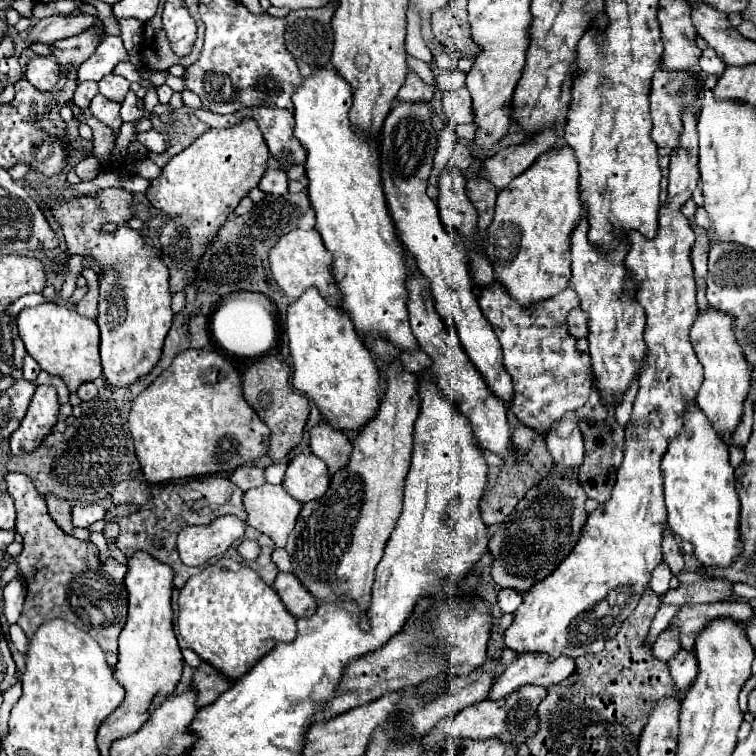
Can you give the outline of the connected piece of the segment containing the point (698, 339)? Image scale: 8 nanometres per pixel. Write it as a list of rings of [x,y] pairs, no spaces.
[[[710,310],[698,314],[690,332],[690,342],[700,364],[704,366],[704,380],[696,394],[696,404],[704,410],[718,434],[732,434],[742,420],[744,402],[748,398],[752,380],[752,372],[744,360],[744,354],[732,336],[732,320],[728,320],[728,316],[720,316],[720,312]]]

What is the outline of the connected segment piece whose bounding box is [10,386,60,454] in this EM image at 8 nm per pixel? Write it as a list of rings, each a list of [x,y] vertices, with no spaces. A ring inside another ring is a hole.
[[[38,386],[32,404],[20,422],[20,428],[10,436],[12,454],[32,452],[54,428],[58,416],[58,398],[52,386]]]

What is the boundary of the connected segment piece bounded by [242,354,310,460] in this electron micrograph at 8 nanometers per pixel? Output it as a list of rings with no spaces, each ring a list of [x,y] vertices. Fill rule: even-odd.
[[[266,354],[244,372],[244,380],[242,380],[244,398],[248,400],[248,404],[256,410],[256,414],[264,420],[264,424],[272,432],[270,448],[268,448],[268,456],[272,460],[284,458],[294,446],[298,446],[302,442],[302,432],[304,432],[308,412],[310,412],[308,400],[302,394],[298,394],[296,390],[292,390],[288,378],[290,378],[288,362],[274,358],[274,354]]]

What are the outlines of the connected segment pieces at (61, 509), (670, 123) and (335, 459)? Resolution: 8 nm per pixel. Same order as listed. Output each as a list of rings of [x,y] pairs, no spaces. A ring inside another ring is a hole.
[[[46,496],[46,504],[48,504],[48,512],[52,516],[52,520],[66,532],[72,534],[74,524],[72,524],[72,504],[68,500],[56,498],[56,496]]]
[[[660,72],[652,76],[652,140],[656,146],[674,148],[680,136],[680,108],[692,100],[692,76]]]
[[[320,422],[310,430],[310,450],[314,456],[326,462],[332,476],[336,470],[342,470],[348,464],[352,444],[344,432],[332,430],[330,424]]]

